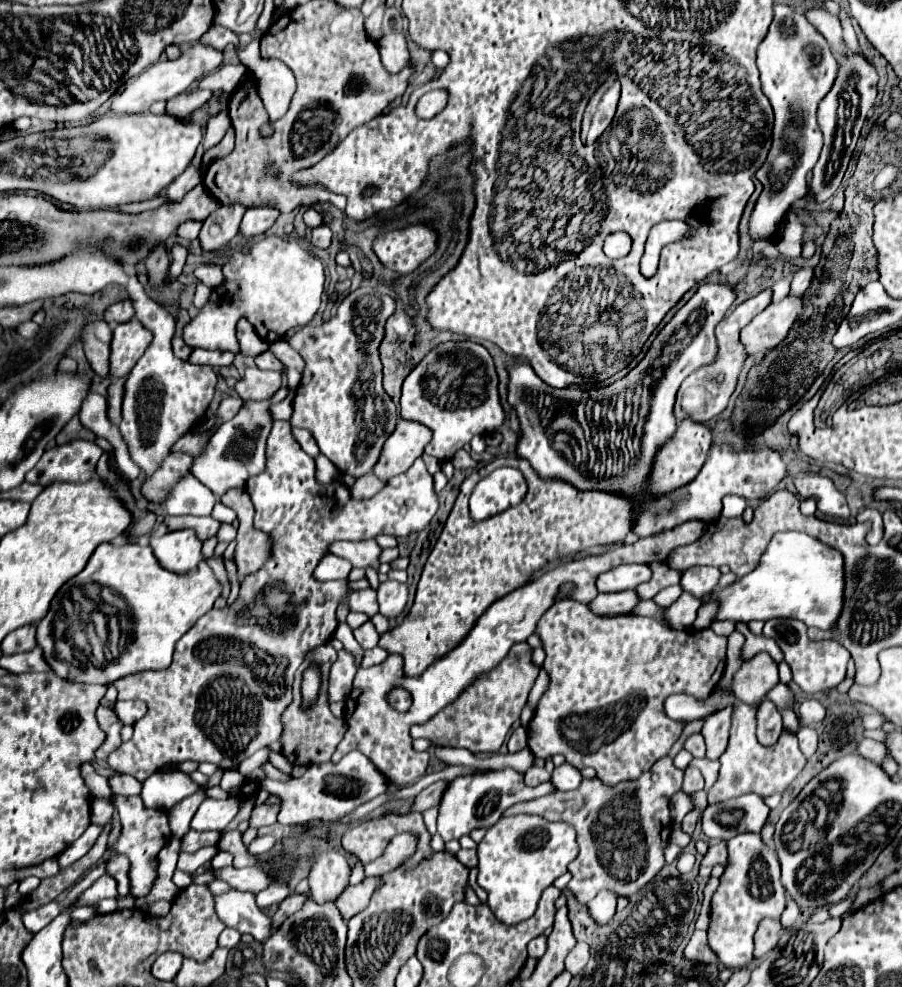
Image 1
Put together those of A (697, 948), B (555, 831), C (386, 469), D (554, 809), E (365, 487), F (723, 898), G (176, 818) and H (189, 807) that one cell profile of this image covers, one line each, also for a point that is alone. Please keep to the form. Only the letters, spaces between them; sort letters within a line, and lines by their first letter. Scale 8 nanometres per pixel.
A
B
C
D
E
F
G H

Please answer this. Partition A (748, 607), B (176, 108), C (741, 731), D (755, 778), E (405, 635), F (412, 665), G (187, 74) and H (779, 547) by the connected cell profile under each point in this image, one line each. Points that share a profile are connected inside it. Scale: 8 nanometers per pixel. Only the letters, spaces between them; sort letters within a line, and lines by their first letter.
A H
B
C D
E F
G

